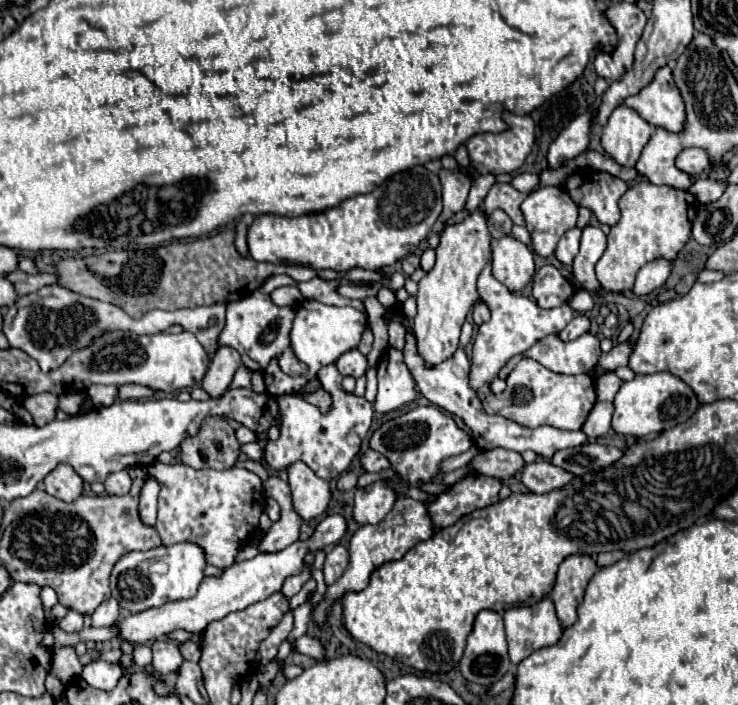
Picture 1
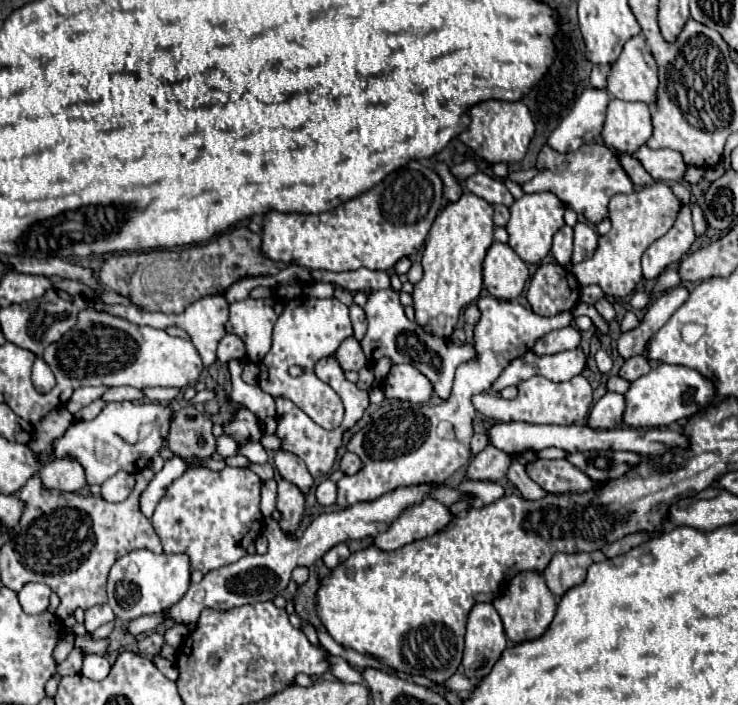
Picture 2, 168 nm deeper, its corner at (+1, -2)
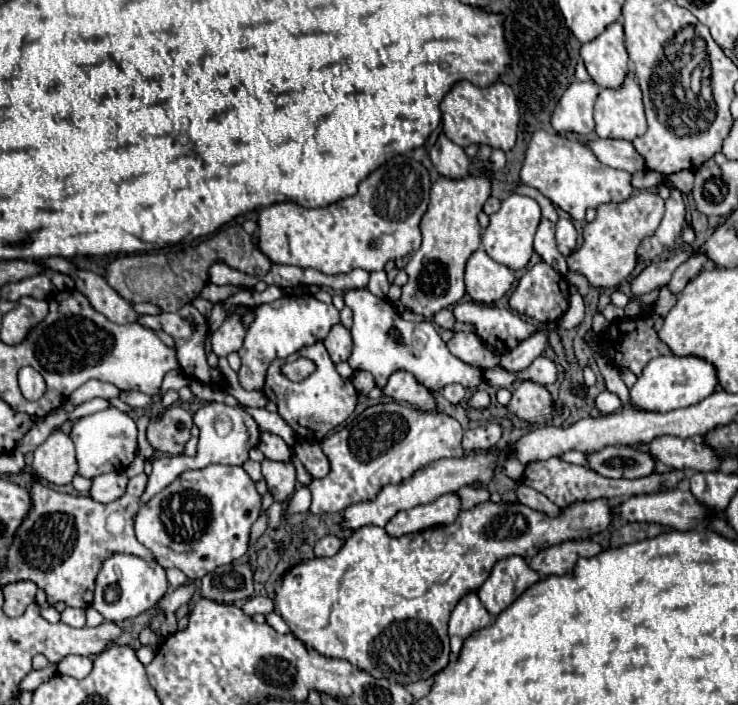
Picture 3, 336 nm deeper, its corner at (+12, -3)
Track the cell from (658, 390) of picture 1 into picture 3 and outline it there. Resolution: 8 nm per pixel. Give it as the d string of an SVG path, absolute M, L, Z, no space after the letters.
M668 354L668 356L654 358L646 364L642 376L632 386L630 396L632 396L632 404L642 410L670 412L676 408L686 408L702 402L706 396L710 396L716 390L716 386L718 386L716 368L710 362L696 356L676 358L674 354Z

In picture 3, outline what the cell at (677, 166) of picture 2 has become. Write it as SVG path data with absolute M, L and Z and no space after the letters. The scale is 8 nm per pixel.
M596 138L596 140L582 142L582 144L586 144L592 150L592 154L596 154L596 158L610 168L620 168L630 174L634 174L638 170L646 170L644 158L634 150L632 142L628 142L628 140Z

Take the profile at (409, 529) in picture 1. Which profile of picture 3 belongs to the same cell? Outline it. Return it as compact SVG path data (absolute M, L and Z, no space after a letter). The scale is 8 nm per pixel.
M456 492L444 494L430 504L414 506L410 510L398 512L386 524L386 532L392 536L402 536L402 534L420 532L420 530L426 530L432 526L452 524L456 520L456 516L460 514L460 508L462 508L462 502Z

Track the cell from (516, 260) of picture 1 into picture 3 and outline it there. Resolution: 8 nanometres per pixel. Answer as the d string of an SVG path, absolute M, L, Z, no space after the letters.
M482 248L476 250L466 262L466 294L476 304L494 304L498 302L514 282L510 268L494 262Z

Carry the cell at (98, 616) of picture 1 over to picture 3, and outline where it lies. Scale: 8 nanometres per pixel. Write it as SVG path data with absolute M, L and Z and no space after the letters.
M66 608L62 614L60 614L60 622L68 624L68 626L74 626L74 628L82 628L86 624L86 618L84 618L84 610L82 608Z

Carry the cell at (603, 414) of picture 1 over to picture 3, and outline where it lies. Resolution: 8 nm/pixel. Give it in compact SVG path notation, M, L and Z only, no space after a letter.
M604 390L602 394L598 394L598 398L596 398L596 408L598 408L602 414L612 414L612 412L616 412L620 406L622 406L620 398L618 398L616 394L608 392L608 390Z

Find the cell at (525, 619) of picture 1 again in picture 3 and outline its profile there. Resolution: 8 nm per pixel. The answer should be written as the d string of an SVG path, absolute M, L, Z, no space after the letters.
M512 556L496 562L488 580L480 586L478 596L486 610L496 616L508 608L528 586L538 582L540 576L526 564L524 558Z

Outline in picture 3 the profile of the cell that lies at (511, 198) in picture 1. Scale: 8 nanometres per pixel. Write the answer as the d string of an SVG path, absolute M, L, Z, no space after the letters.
M444 132L430 148L430 160L438 168L438 172L448 178L462 178L470 168L470 158L464 154L464 148L456 146L450 138L446 138Z

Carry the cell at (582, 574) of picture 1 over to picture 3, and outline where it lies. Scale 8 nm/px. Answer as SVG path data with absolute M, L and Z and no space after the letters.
M592 539L568 540L550 548L540 550L530 558L530 568L540 576L564 576L570 574L581 557L592 557L602 551L602 547Z

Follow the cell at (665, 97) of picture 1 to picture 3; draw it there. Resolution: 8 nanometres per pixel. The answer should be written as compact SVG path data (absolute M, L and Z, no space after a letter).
M620 22L606 26L592 42L580 46L580 56L586 64L590 78L600 88L622 86L628 72L628 52L624 46L624 30Z

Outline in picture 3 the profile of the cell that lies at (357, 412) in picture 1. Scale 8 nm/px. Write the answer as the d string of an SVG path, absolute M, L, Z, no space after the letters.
M316 342L312 346L304 346L304 350L298 350L296 354L290 356L290 360L296 358L310 358L316 362L316 372L312 376L308 376L302 382L290 382L282 372L280 366L284 364L284 360L276 360L268 366L266 372L266 382L264 382L264 396L272 402L276 402L278 406L278 414L292 426L292 430L296 432L296 436L300 438L314 438L322 440L328 432L332 432L338 424L342 424L356 408L356 390L352 386L350 378L342 378L336 372L334 362L330 360L326 348L322 342Z

